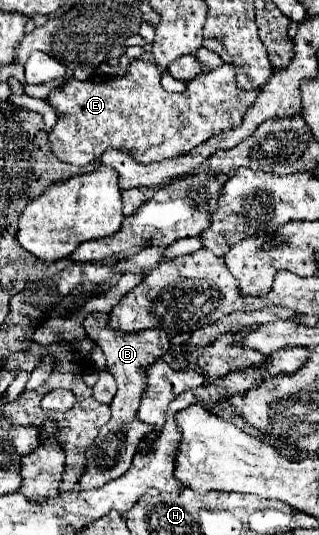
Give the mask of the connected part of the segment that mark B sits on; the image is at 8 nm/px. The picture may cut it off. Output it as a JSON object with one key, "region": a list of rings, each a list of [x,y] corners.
{"region":[[[91,313],[83,323],[87,335],[101,347],[107,359],[107,371],[117,381],[117,395],[111,401],[113,417],[107,425],[101,427],[93,447],[87,451],[87,473],[123,473],[131,467],[131,459],[137,453],[143,437],[147,437],[153,427],[145,425],[137,419],[139,401],[143,391],[147,389],[147,379],[143,379],[141,371],[153,365],[169,351],[169,337],[163,329],[151,329],[147,333],[119,333],[109,327],[109,313]]]}

